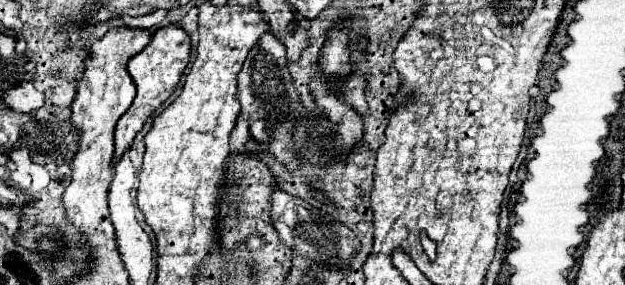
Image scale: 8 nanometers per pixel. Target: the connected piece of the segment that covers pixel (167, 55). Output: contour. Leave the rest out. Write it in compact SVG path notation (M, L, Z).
M171 23L167 27L161 27L155 31L155 35L151 37L149 45L137 53L135 57L131 57L131 61L127 63L127 71L137 87L137 97L133 101L133 105L129 107L129 111L119 119L117 127L115 127L115 143L117 143L117 151L113 157L113 163L117 163L121 159L121 155L125 153L125 149L129 149L129 145L133 143L135 135L141 131L141 127L145 125L147 117L159 109L175 91L187 63L191 57L191 39L189 35L183 31L181 25Z

